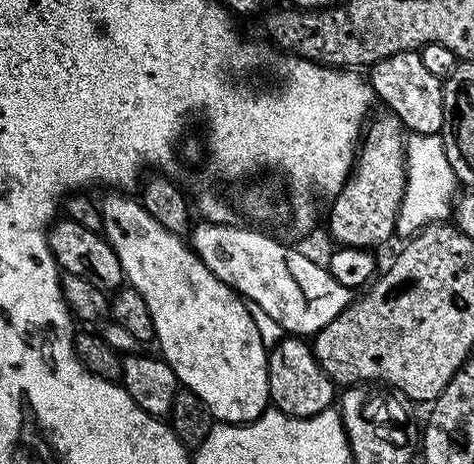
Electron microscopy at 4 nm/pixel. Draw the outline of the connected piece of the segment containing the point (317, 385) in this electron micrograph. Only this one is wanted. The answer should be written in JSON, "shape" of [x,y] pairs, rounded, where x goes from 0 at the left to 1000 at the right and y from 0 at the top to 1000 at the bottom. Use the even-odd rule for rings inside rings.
{"shape":[[[608,722],[565,765],[565,862],[580,879],[614,899],[660,899],[684,881],[703,879],[713,838],[679,800],[648,733]]]}

